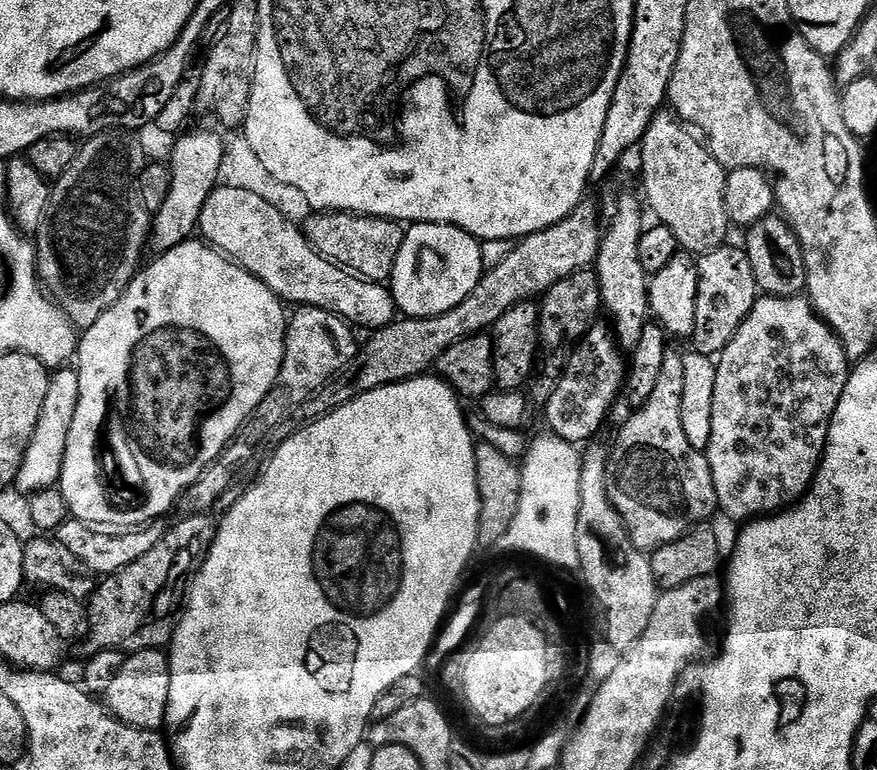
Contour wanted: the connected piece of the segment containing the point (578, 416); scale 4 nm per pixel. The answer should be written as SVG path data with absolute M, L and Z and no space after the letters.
M597 322L575 345L573 354L564 364L564 375L556 382L550 398L543 405L551 435L577 446L589 443L600 432L604 419L612 412L616 399L621 399L626 379L626 356L615 331L607 323Z

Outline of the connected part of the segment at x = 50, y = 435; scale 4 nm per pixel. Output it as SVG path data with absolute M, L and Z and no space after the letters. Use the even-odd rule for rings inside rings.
M64 366L51 373L46 390L46 402L42 402L42 414L38 418L38 426L34 426L34 438L30 438L30 446L24 455L24 466L18 470L18 478L15 482L15 487L21 488L24 494L31 494L59 485L62 462L66 454L66 438L70 434L70 425L74 422L74 410L78 410L79 377L79 371L72 366Z

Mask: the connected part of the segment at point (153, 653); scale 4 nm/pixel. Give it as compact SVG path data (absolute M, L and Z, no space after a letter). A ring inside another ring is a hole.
M147 648L133 652L118 670L118 678L110 682L108 691L103 693L102 703L117 720L151 732L165 727L164 719L170 702L169 657L161 649Z

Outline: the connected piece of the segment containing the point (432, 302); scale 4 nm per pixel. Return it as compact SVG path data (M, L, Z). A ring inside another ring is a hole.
M413 223L404 233L402 250L398 250L390 277L399 315L409 320L425 320L446 314L446 310L454 310L454 306L461 304L486 271L480 245L475 236L453 224Z

